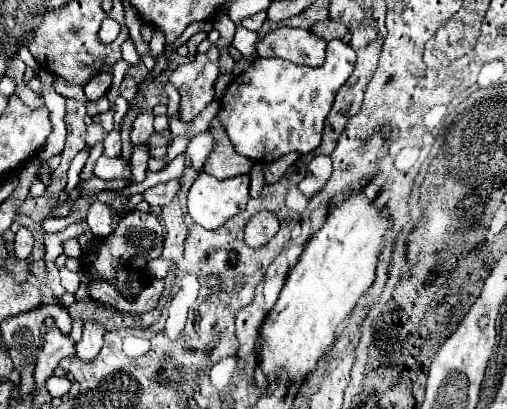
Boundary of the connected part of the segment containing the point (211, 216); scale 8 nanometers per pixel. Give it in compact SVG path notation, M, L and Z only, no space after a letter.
M200 173L198 179L192 183L192 187L188 191L188 213L204 229L218 229L230 217L234 217L234 215L238 215L246 209L246 203L250 199L248 187L250 187L248 175L236 175L236 177L220 181L216 177L208 175L208 173Z

